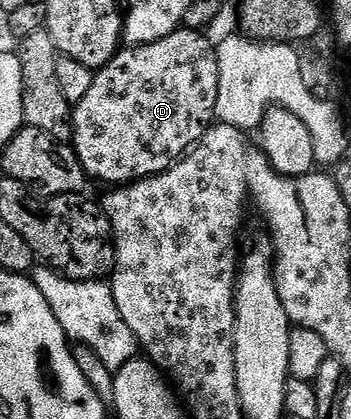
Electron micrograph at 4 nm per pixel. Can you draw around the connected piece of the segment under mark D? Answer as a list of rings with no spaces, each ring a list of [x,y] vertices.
[[[178,29],[159,41],[151,41],[147,45],[126,46],[118,50],[117,56],[106,67],[100,68],[91,81],[91,89],[83,101],[79,101],[73,109],[73,151],[79,157],[86,176],[90,180],[98,179],[105,185],[124,185],[135,183],[139,179],[149,179],[153,175],[161,175],[167,169],[174,167],[195,144],[208,133],[215,122],[216,97],[219,96],[219,61],[214,40],[209,40],[208,34],[197,29]]]

